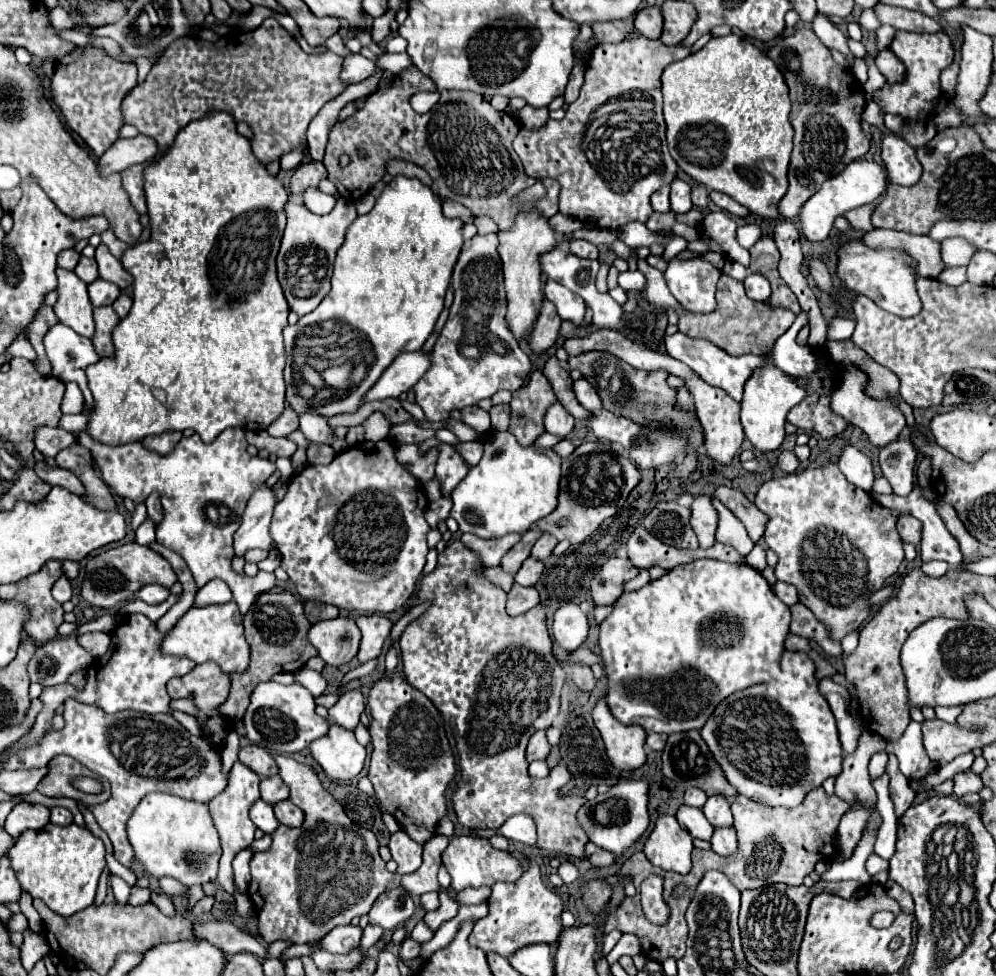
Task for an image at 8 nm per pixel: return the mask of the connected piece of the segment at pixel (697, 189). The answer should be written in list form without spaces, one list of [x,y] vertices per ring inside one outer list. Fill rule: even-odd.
[[[698,183],[692,187],[692,203],[694,203],[696,209],[706,209],[706,207],[708,207],[710,199],[708,199],[706,187],[702,187],[702,185],[698,185]]]

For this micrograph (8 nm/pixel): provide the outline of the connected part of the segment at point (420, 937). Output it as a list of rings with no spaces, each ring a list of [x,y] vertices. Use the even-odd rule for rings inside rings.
[[[423,920],[418,922],[410,933],[411,938],[422,944],[428,942],[433,937],[433,935],[434,933],[428,929],[428,926],[424,923]]]

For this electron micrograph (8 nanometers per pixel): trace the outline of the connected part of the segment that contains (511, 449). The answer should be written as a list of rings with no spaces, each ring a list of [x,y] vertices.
[[[508,431],[494,433],[484,441],[484,455],[476,467],[452,491],[450,515],[458,521],[462,533],[474,533],[482,539],[502,537],[506,533],[526,533],[536,521],[552,513],[558,505],[562,459],[554,449],[522,447]]]

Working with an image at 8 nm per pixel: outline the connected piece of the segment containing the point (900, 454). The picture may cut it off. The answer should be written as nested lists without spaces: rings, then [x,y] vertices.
[[[896,439],[880,451],[880,469],[896,495],[908,495],[912,491],[916,455],[910,439]]]

